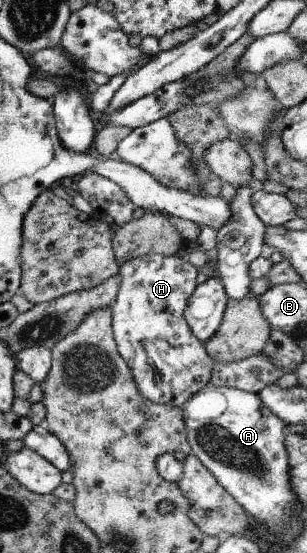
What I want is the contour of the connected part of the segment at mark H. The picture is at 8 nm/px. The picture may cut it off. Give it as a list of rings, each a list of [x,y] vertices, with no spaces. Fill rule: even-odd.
[[[144,254],[142,256],[137,256],[134,258],[129,258],[125,262],[118,265],[117,269],[120,284],[118,292],[116,293],[115,299],[109,306],[111,310],[111,329],[113,332],[113,339],[116,343],[117,353],[122,357],[123,363],[126,363],[132,378],[134,379],[135,385],[137,386],[137,391],[146,400],[156,404],[170,404],[171,406],[181,407],[192,395],[195,395],[202,387],[208,384],[211,370],[214,365],[212,357],[206,354],[204,347],[200,344],[191,334],[188,325],[184,322],[183,312],[186,308],[187,300],[190,298],[192,291],[196,288],[196,276],[197,268],[190,265],[186,259],[183,260],[181,254],[174,256],[162,256],[159,254]]]

